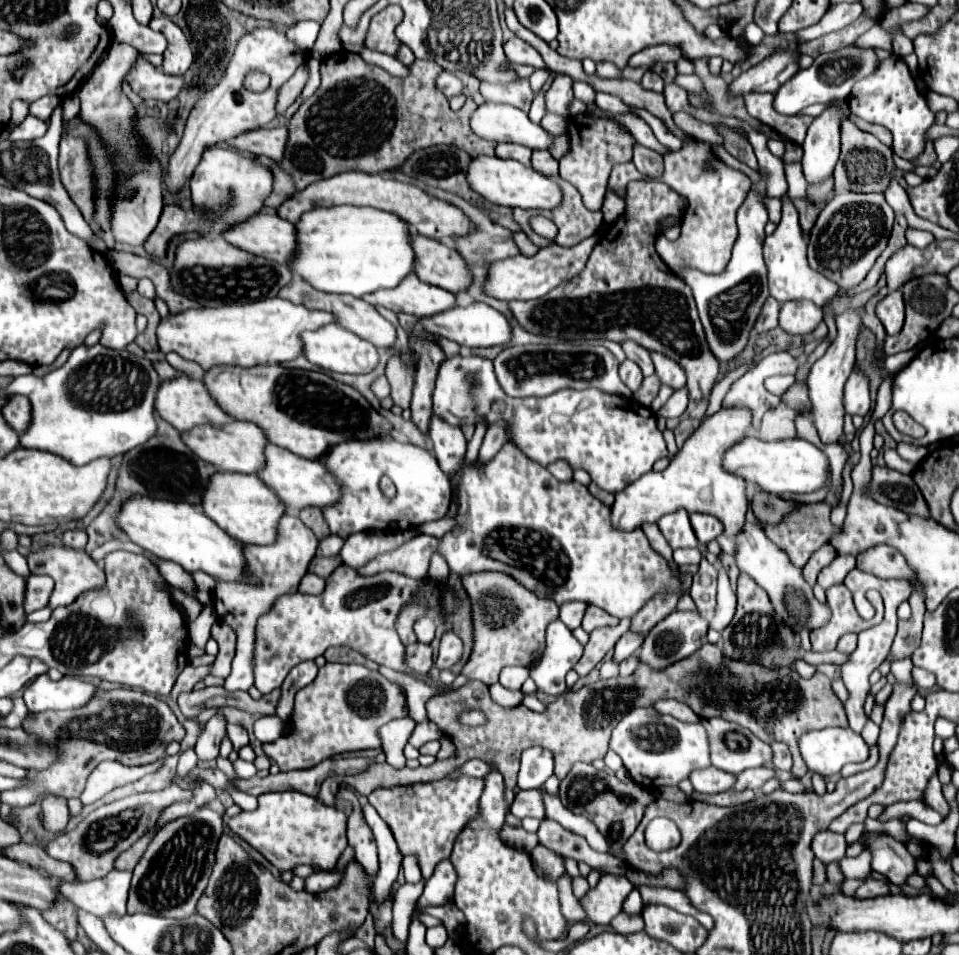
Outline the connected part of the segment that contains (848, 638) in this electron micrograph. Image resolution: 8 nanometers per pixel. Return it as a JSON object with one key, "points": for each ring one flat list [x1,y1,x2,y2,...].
{"points":[[849,633,842,638,840,638,840,642,838,642,838,650,840,652,844,652,844,654,851,654,857,647,857,635,854,633]]}

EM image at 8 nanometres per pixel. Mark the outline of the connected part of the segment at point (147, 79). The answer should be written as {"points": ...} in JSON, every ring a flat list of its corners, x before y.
{"points":[[138,58,138,64,128,76,128,82,132,84,132,90,142,98,156,98,164,102,178,96,182,88,180,76,168,76,142,58]]}

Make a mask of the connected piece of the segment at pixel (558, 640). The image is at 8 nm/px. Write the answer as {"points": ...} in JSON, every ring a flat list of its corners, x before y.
{"points":[[552,622,546,630,546,650,542,660,530,672,538,690,544,694,560,696,566,692,566,674,582,656,582,644,570,634,570,630,560,622]]}

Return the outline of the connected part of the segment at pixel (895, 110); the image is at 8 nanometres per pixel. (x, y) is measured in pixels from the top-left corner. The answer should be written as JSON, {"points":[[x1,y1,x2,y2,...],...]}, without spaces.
{"points":[[900,56,880,60,870,76,856,82,848,106,854,116,886,126,894,134,894,152,906,160,914,160,924,150,924,132,934,124,934,112,928,108,926,98,918,94,910,70]]}

